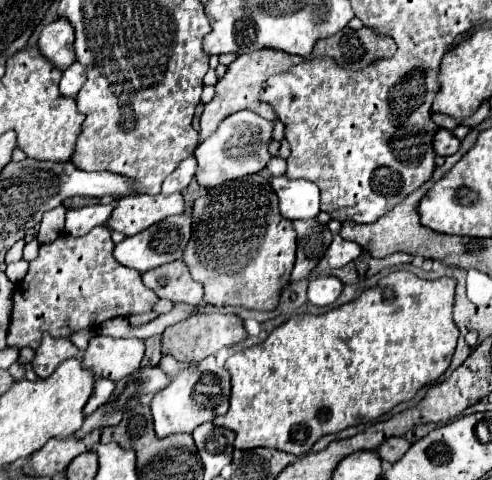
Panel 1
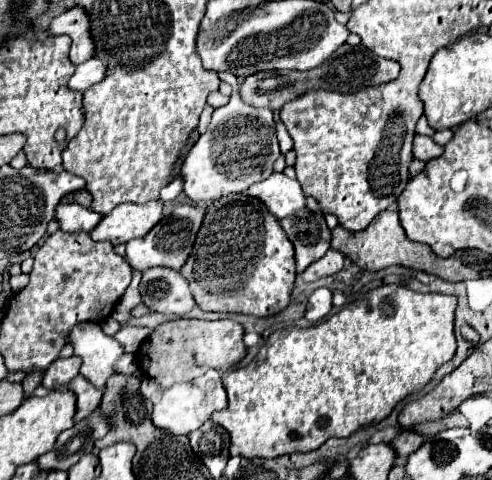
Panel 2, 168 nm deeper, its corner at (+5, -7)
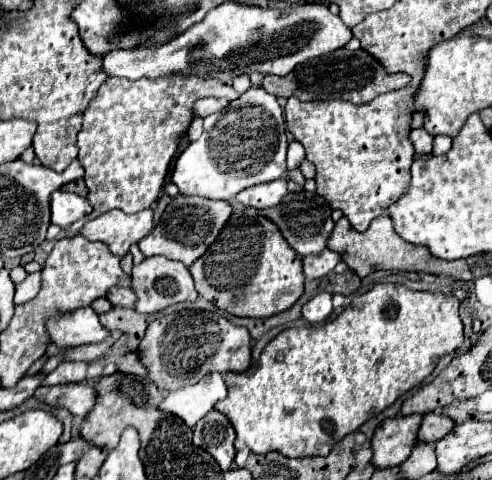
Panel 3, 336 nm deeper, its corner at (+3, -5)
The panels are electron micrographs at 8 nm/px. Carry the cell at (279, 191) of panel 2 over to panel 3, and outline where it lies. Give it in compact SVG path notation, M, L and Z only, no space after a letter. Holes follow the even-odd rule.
M279 179L279 181L269 181L267 185L253 185L251 189L243 189L243 193L235 195L235 201L247 207L265 209L281 203L285 195L287 195L287 183L285 179Z

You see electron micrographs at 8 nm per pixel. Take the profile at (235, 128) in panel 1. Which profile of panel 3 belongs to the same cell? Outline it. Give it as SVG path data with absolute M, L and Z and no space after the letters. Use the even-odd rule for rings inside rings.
M249 89L223 111L205 117L203 135L189 143L189 147L177 157L171 181L183 195L229 201L251 185L281 179L287 171L287 145L283 109L279 107L277 97L265 89Z

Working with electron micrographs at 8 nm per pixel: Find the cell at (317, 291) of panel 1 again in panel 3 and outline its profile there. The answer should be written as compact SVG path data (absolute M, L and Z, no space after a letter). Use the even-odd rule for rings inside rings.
M319 293L311 301L303 305L303 319L309 323L321 323L331 315L331 295L329 293Z

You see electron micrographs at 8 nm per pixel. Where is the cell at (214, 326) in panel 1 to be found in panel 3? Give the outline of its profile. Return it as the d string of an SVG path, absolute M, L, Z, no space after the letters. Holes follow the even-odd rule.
M183 311L151 321L137 355L147 369L147 377L159 389L181 389L185 383L191 385L211 371L221 375L247 371L251 365L251 337L245 327L233 325L221 315Z

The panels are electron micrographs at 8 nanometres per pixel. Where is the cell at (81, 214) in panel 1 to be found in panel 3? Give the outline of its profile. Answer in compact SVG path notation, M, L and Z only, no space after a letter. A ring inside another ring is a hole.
M71 191L51 193L51 223L67 229L73 221L87 217L93 211L91 203Z

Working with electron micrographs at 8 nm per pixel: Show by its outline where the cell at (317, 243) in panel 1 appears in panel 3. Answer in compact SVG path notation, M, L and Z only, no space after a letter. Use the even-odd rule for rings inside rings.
M299 191L299 193L289 193L279 205L275 207L267 207L263 211L259 211L263 215L267 215L269 221L273 221L281 235L287 239L287 243L301 255L319 255L325 247L327 247L327 239L333 231L333 219L331 219L331 207L327 205L327 201L323 201L323 197L319 197L317 193L309 193L309 191Z

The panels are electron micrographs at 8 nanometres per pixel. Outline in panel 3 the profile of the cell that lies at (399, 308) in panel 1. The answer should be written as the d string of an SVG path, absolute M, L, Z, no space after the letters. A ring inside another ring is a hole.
M375 285L371 291L357 295L345 311L335 317L333 321L323 323L321 327L301 327L301 329L285 329L281 331L261 353L261 359L255 367L251 367L245 373L227 373L225 383L227 383L227 397L215 405L223 415L229 417L231 425L237 431L235 439L235 449L251 449L253 453L269 453L269 451L279 451L285 457L325 457L335 443L339 443L345 435L357 431L365 421L373 417L373 413L379 413L393 405L393 401L407 391L411 391L415 385L419 385L431 371L435 369L437 361L445 353L453 353L461 343L463 343L463 323L459 317L459 299L453 295L445 293L429 293L429 291L411 291L403 285Z

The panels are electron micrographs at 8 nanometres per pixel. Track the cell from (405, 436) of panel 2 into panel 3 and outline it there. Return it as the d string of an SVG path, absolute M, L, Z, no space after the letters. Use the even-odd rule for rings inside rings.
M427 413L423 417L423 425L419 429L419 441L423 441L423 443L427 443L427 441L439 441L453 427L455 427L455 423L451 421L451 417L443 417L441 413Z

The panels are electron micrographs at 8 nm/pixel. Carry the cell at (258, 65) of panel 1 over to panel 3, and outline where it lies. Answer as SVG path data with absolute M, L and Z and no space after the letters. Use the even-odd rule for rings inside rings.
M339 49L329 55L311 59L307 63L301 63L295 71L291 71L287 77L277 77L277 75L265 75L263 79L263 89L275 97L297 97L301 101L315 101L315 99L343 99L343 101L353 101L355 105L367 103L375 99L381 93L403 89L411 83L411 77L407 73L385 73L385 69L379 65L377 59L373 59L367 51L349 51L349 49Z

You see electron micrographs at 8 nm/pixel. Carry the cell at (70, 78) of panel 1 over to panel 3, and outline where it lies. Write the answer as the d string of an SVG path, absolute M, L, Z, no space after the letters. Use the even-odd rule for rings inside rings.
M225 1L223 5L215 7L207 13L207 17L187 29L183 35L159 45L159 47L137 47L137 49L115 49L107 55L103 55L103 69L109 77L125 77L125 79L141 79L141 77L167 77L171 73L183 73L183 75L197 75L197 77L213 77L221 83L229 83L237 75L251 75L255 71L271 73L271 75L287 75L295 65L309 61L313 57L331 53L335 49L341 49L351 39L351 29L345 27L339 15L333 15L327 5L323 3L303 3L303 5L291 5L285 11L279 9L261 9L261 7L247 7L239 5L235 1Z

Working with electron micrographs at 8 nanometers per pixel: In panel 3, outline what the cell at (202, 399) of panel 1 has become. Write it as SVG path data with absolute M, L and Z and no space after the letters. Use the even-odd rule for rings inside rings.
M209 373L195 385L185 385L177 391L169 391L159 409L181 417L189 427L195 427L197 421L201 421L217 401L225 399L225 393L227 389L223 375Z

